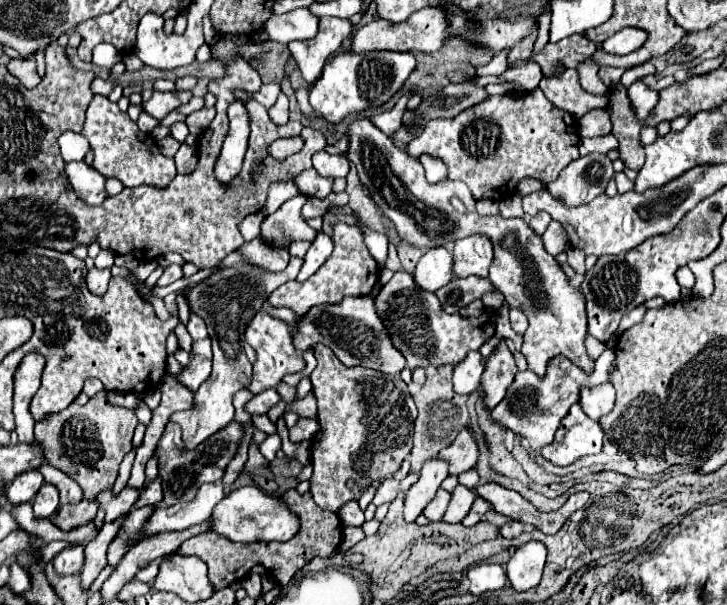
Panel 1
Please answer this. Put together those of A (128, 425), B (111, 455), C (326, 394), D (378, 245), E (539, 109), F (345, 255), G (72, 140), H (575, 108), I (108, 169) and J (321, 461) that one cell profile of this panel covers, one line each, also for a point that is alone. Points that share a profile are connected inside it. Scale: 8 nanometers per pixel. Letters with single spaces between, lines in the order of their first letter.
A B
C J
D
E
F
G
H
I

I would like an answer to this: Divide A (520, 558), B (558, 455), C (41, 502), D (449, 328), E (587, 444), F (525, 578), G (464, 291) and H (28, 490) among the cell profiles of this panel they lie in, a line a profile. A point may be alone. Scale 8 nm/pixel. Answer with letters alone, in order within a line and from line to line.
A F
B E
C
D
G
H

